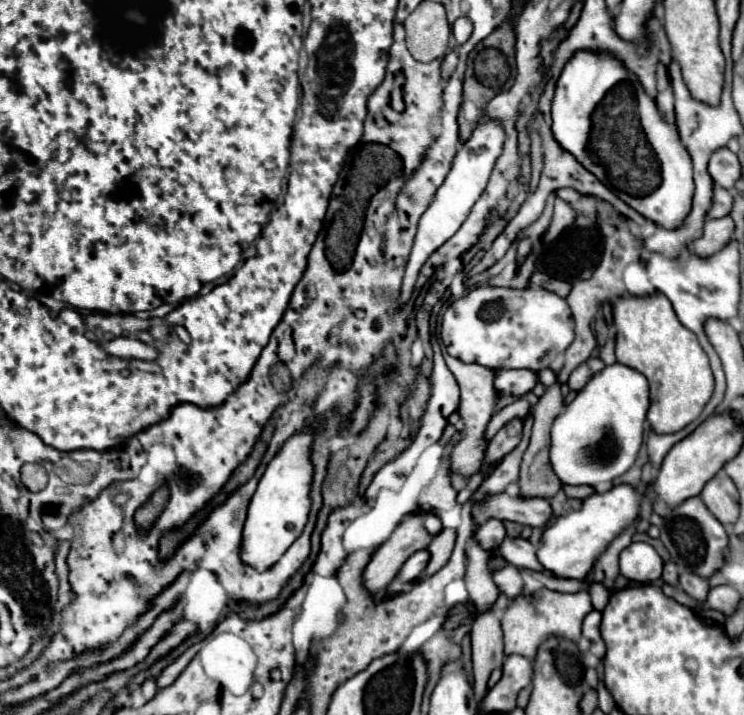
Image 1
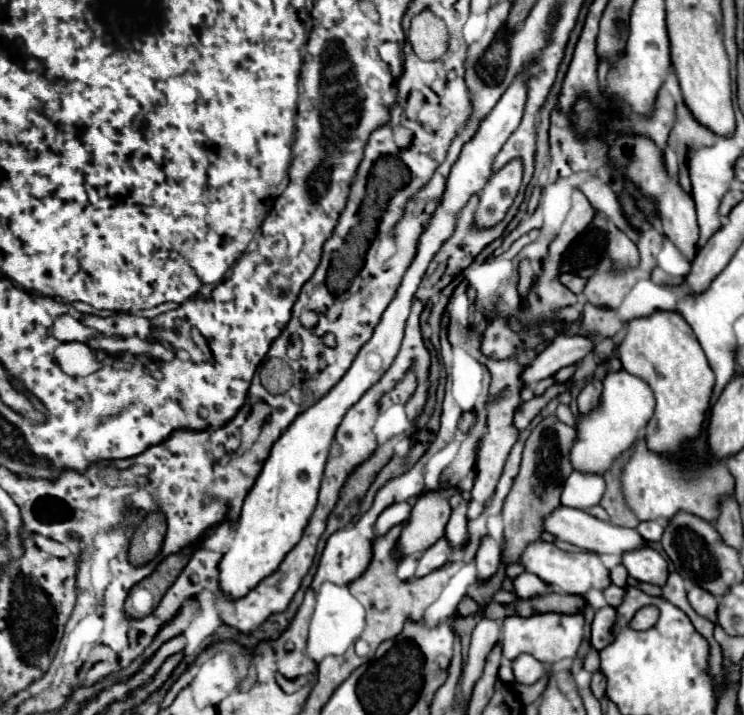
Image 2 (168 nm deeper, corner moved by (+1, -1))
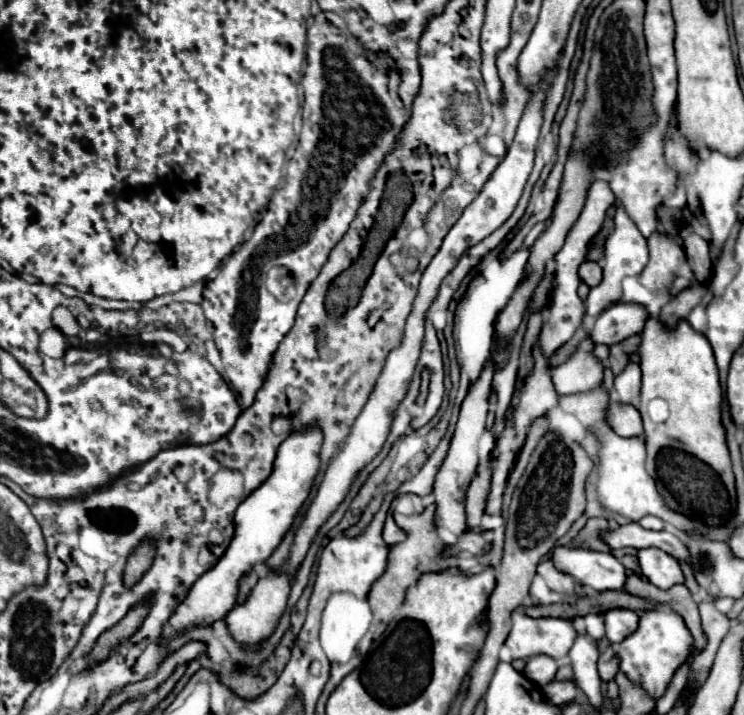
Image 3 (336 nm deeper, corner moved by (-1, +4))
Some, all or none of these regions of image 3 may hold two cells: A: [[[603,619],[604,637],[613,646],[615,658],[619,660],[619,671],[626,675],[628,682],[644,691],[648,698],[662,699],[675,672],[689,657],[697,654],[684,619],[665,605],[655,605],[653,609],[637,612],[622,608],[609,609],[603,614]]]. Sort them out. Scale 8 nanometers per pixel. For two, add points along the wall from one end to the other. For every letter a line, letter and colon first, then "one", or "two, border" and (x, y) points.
A: two, border (636, 612), (638, 619), (635, 629), (613, 646)

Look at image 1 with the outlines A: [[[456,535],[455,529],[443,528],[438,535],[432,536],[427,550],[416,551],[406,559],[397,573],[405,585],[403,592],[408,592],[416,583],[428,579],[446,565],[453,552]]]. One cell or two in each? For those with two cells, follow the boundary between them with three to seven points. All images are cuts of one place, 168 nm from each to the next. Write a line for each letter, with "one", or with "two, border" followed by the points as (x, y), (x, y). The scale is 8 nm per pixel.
A: two, border (427, 549), (429, 558), (425, 567), (415, 579), (404, 584)

